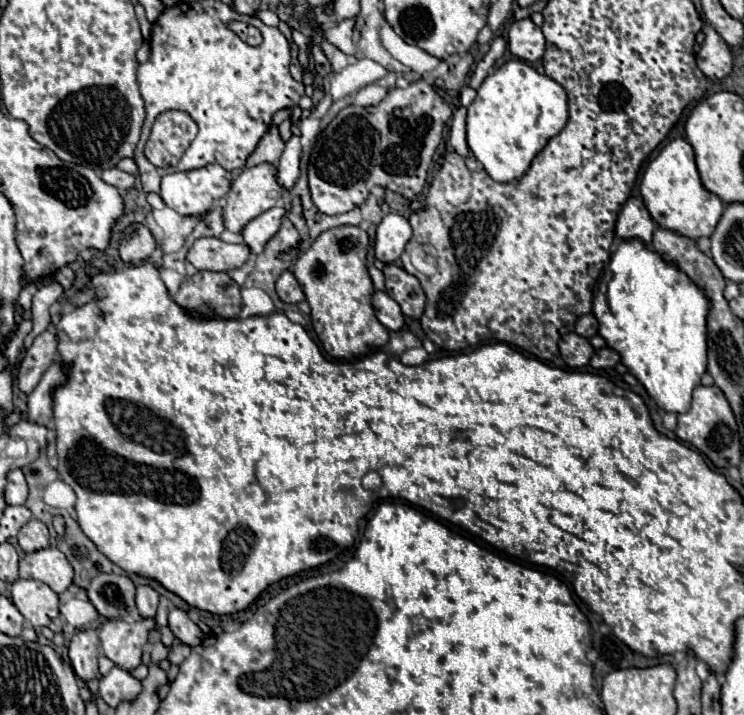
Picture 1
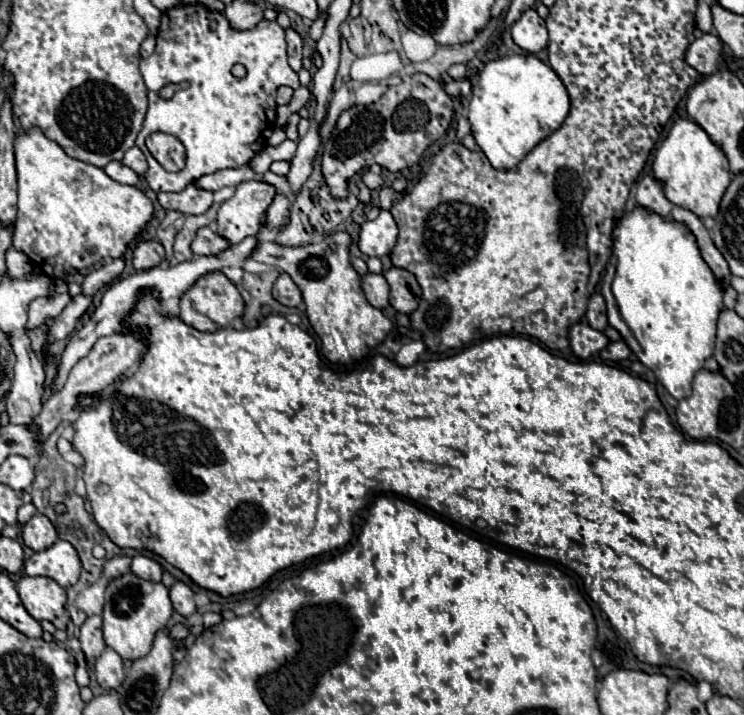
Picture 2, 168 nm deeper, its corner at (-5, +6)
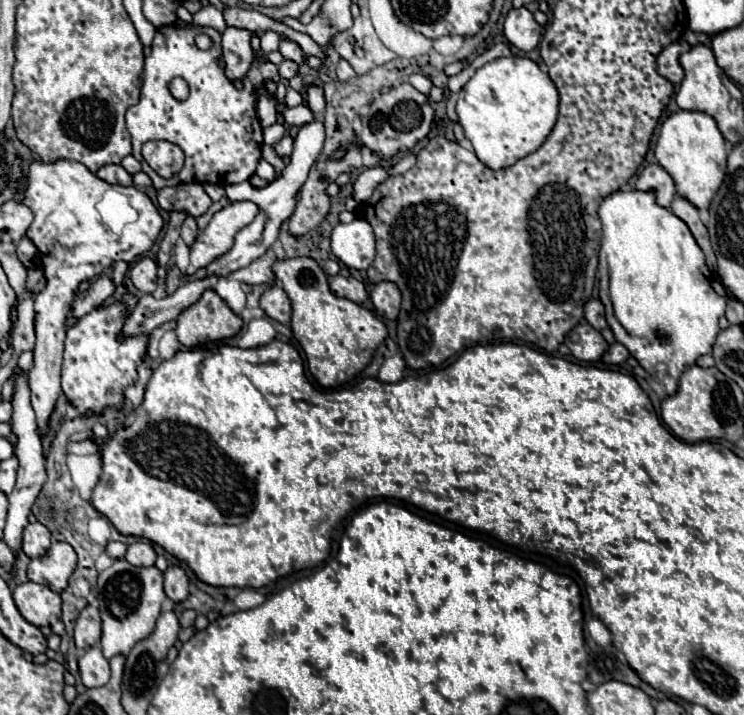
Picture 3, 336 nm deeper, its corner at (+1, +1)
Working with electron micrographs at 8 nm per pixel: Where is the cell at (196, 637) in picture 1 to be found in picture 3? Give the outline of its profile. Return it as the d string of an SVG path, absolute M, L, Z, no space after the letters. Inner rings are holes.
M169 567L165 571L165 593L175 605L183 603L189 597L189 581L181 567Z

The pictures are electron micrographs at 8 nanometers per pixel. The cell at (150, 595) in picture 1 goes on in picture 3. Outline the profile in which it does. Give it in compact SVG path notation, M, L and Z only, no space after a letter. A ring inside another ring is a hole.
M133 543L133 545L129 545L125 559L135 567L151 567L151 565L155 565L157 555L155 555L151 543Z

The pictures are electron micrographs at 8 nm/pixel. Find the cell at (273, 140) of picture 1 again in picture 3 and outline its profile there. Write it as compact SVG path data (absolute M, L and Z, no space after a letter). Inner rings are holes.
M263 145L263 159L265 161L269 161L273 167L275 167L275 171L277 171L277 175L283 171L283 161L281 161L281 157L277 155L277 151L273 149L273 145Z

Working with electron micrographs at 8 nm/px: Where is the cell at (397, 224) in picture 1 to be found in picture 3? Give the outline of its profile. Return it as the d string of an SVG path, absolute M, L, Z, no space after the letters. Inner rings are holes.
M369 221L339 223L331 235L331 249L349 269L365 271L375 259L375 233Z

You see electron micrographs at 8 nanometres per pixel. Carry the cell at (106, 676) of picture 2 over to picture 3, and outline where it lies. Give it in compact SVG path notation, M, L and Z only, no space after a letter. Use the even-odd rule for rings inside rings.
M72 639L66 654L66 663L69 655L78 661L81 681L85 687L103 687L109 681L109 675L111 675L109 661L103 657L99 647L81 651L76 648Z

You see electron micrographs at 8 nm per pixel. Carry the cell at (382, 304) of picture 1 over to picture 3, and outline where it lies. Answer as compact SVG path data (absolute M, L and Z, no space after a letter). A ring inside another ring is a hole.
M335 275L335 277L329 279L329 285L331 285L331 291L333 291L337 297L345 297L345 299L351 299L351 301L355 301L355 303L363 303L363 301L369 297L363 281L355 279L355 277Z

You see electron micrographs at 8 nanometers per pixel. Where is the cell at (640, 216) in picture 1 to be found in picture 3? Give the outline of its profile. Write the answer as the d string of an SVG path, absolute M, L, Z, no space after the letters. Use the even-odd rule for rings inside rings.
M651 163L651 165L647 165L641 171L635 189L639 189L639 191L653 191L655 193L655 199L657 199L657 205L661 205L665 209L669 209L669 205L671 205L671 201L675 197L673 179L657 163Z

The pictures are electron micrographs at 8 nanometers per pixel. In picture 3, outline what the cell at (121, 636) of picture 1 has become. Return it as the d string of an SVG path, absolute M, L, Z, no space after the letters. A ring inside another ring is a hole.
M119 559L99 575L97 599L103 621L101 649L105 659L127 655L135 643L143 641L143 637L149 637L151 629L155 629L155 621L161 613L161 603L165 601L163 573L157 567L133 567L125 559Z

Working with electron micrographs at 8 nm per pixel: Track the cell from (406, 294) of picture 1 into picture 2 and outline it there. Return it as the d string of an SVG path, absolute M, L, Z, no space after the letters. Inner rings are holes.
M389 268L385 274L385 280L389 282L389 304L403 314L411 314L419 300L421 300L421 288L411 272L405 272L401 268Z

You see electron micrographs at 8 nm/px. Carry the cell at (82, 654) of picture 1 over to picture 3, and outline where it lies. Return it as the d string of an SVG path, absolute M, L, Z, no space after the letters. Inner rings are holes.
M87 605L75 623L75 645L77 649L89 649L91 645L99 645L99 637L101 637L99 611Z

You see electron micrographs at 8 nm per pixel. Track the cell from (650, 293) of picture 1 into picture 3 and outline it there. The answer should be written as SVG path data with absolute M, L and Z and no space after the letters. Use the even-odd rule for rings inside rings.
M617 191L609 195L601 207L599 207L599 219L603 223L603 235L601 235L601 253L605 253L609 263L609 291L611 291L611 303L615 307L615 317L623 325L623 329L633 337L639 339L639 343L627 347L633 357L645 367L651 375L657 361L667 363L669 375L665 379L657 379L665 393L675 393L675 385L679 381L679 373L687 369L687 365L695 365L699 355L711 353L715 335L719 333L717 319L725 313L727 305L727 291L717 279L715 273L709 271L705 265L705 255L691 237L691 231L687 225L675 217L669 209L663 209L655 203L653 193L643 191Z

